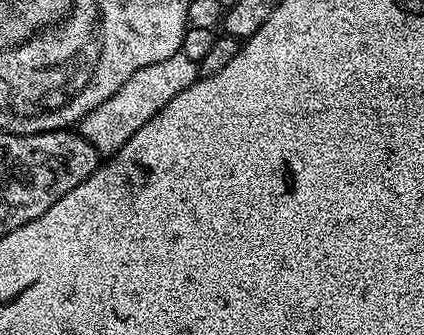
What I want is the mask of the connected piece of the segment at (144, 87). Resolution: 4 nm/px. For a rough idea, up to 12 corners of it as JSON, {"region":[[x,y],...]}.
{"region":[[175,53],[134,71],[81,119],[80,136],[117,153],[178,91],[197,62]]}

